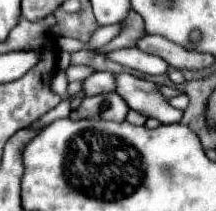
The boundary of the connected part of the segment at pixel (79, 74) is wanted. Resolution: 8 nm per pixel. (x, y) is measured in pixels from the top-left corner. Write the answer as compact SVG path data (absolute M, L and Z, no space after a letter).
M69 67L65 73L67 73L67 81L71 83L71 81L83 81L85 77L89 77L89 73L91 73L93 69L89 69L89 67Z

